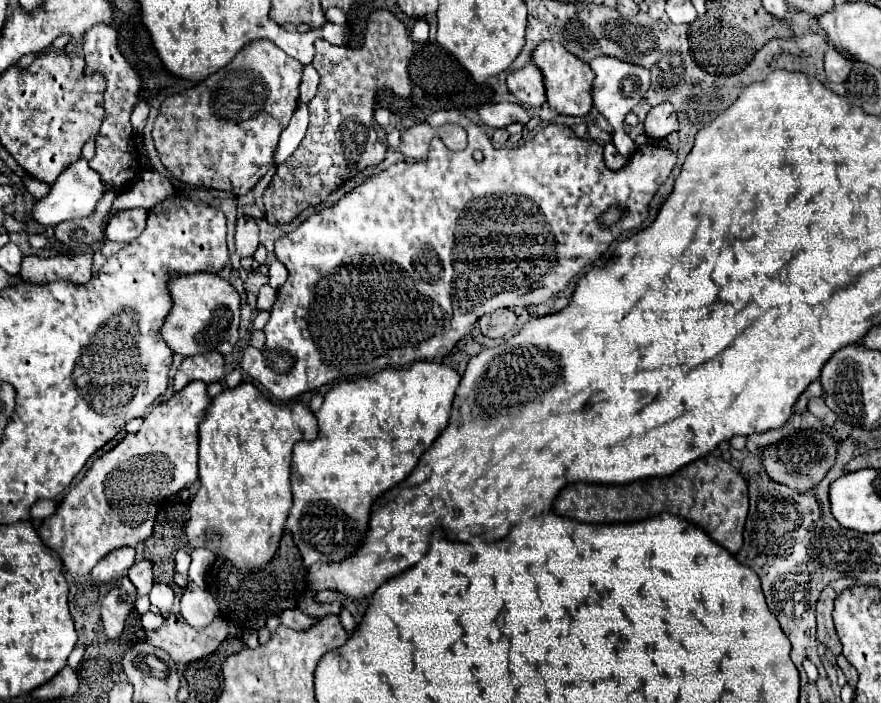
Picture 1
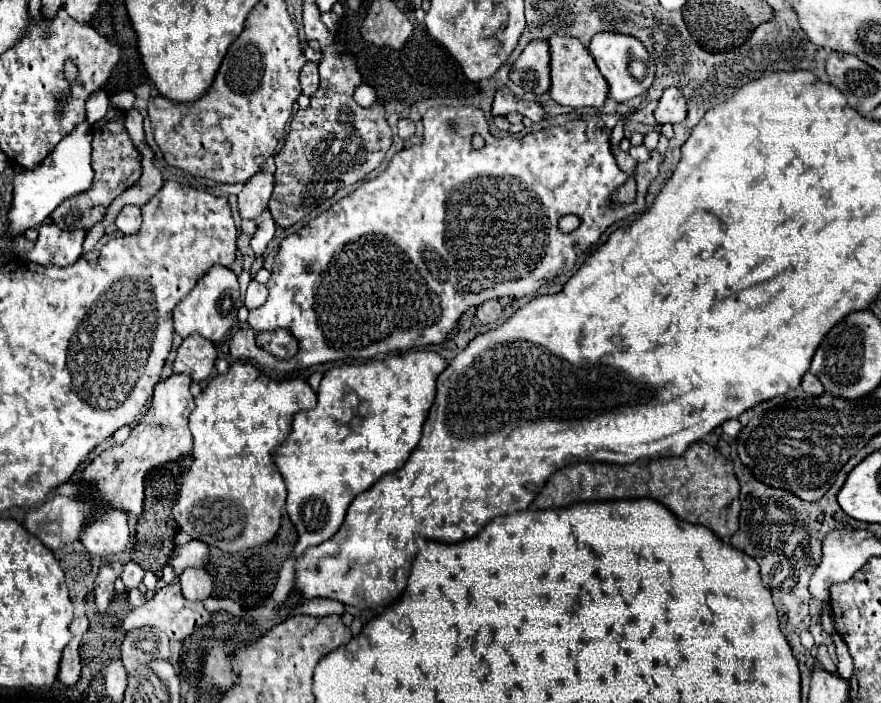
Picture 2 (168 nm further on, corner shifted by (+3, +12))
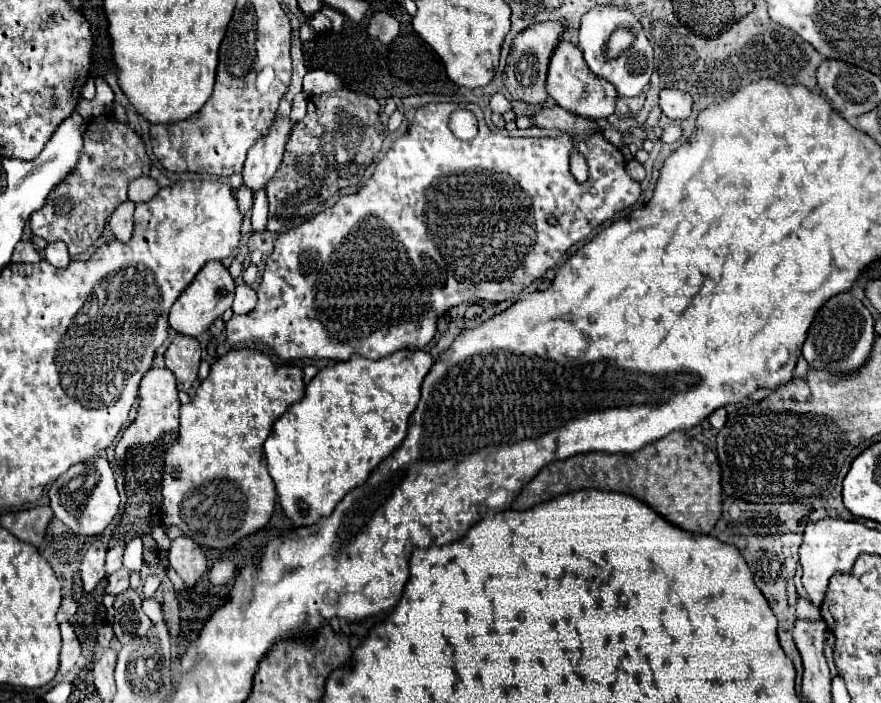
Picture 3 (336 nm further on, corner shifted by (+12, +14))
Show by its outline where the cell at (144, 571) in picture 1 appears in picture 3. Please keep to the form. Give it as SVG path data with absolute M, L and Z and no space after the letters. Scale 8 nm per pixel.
M123 566L123 568L119 568L115 574L111 574L109 578L107 578L107 592L109 594L121 594L121 592L125 592L127 588L129 588L129 570Z

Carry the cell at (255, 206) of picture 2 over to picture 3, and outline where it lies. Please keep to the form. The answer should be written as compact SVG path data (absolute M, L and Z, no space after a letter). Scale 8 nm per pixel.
M289 118L275 120L269 130L269 136L263 138L263 142L257 142L249 150L243 166L243 186L251 188L253 192L259 192L273 178L283 158L283 146L285 146L289 128L291 128Z

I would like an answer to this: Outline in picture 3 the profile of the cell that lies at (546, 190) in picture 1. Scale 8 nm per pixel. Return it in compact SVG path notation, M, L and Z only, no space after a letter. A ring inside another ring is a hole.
M425 104L417 110L409 132L395 140L391 144L391 148L387 150L385 158L375 166L373 176L367 180L365 186L361 186L355 194L349 196L341 196L337 200L337 204L333 208L327 208L323 212L319 212L317 216L313 216L311 220L303 222L297 228L291 228L285 234L279 234L279 238L275 240L275 250L269 256L263 276L261 276L261 284L257 288L257 296L259 302L257 306L241 316L233 316L227 322L225 328L225 336L227 336L227 344L231 348L243 346L247 342L259 342L267 348L273 350L273 354L281 360L299 360L299 358L331 358L331 360L349 360L353 354L355 356L365 356L365 358L383 358L391 352L403 350L403 348L425 348L433 336L435 336L435 322L437 318L441 318L449 308L467 302L467 300L485 300L485 302L501 302L501 300L509 300L513 298L517 292L523 290L523 286L527 284L527 278L539 278L543 276L549 268L555 268L559 264L559 260L563 258L563 254L579 240L585 240L593 228L597 228L599 224L603 224L607 218L611 218L613 214L629 208L631 204L637 202L641 188L639 182L629 178L625 174L625 158L621 156L619 148L615 148L611 142L607 142L603 138L603 132L597 130L593 132L589 138L585 140L573 140L569 134L559 134L555 138L509 138L509 136L501 136L495 134L487 128L485 120L483 120L483 112L477 104L465 104L467 110L471 110L477 120L479 120L479 134L469 140L463 142L459 138L455 138L451 134L451 130L447 128L447 120L451 116L451 112L455 110L455 104ZM577 150L587 158L589 164L589 178L587 182L579 184L573 174L569 172L569 154ZM555 216L557 218L557 226L551 226L547 220Z

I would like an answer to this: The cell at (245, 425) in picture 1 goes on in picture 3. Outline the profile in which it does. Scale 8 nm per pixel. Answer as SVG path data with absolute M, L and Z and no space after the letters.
M233 350L229 354L225 354L223 358L219 358L213 366L211 366L211 374L199 384L193 400L189 404L181 406L181 430L179 430L179 440L165 452L165 472L163 472L163 524L165 526L177 526L183 530L183 534L187 538L193 538L197 544L201 546L215 546L215 548L227 548L233 546L235 542L239 542L241 538L261 530L275 508L275 484L267 472L265 466L265 458L263 458L263 442L271 432L273 422L293 404L299 402L305 396L305 384L303 384L303 372L297 366L277 366L269 360L269 356L261 354L261 352L253 352L253 350Z

